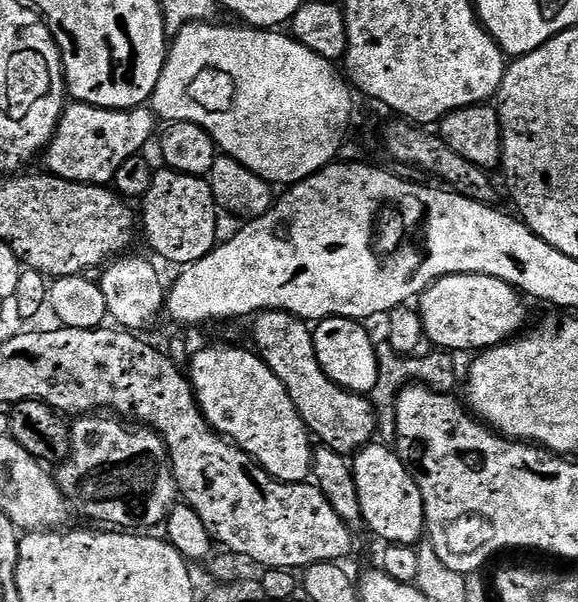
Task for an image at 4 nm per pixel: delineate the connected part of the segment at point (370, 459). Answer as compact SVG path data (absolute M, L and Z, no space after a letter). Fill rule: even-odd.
M376 444L365 445L359 453L355 454L352 461L354 483L358 483L358 503L362 507L362 515L364 516L363 524L369 525L381 537L381 542L389 545L415 546L426 533L422 491L418 491L418 483L412 478L410 470L404 466L402 459L396 454L395 448L388 446L387 449L384 445Z

